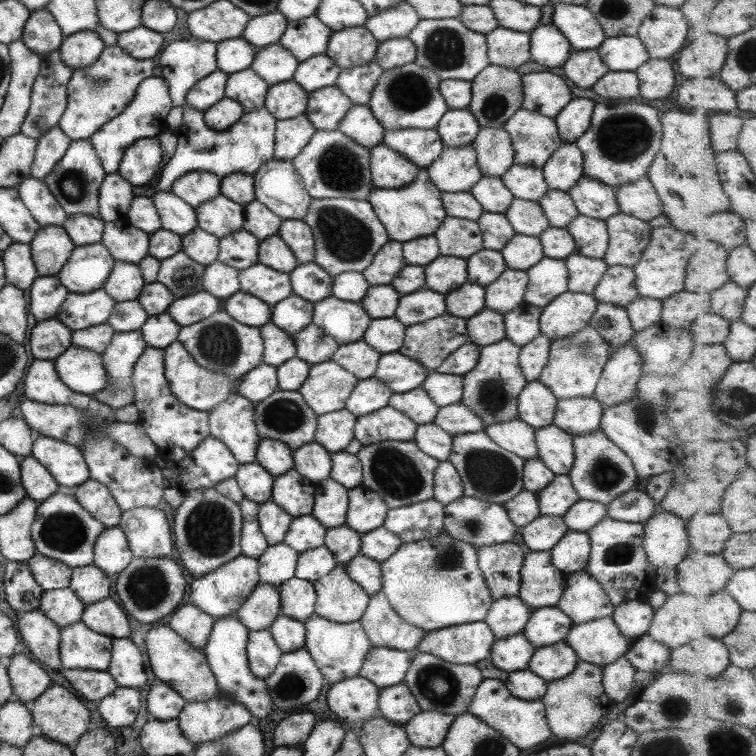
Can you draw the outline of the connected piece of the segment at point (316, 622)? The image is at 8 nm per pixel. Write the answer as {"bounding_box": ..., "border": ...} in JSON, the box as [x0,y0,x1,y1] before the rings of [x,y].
{"bounding_box":[304,613,372,685],"border":[[[313,613],[304,623],[304,648],[329,685],[359,675],[359,669],[372,647],[358,621],[345,624],[331,622]]]}

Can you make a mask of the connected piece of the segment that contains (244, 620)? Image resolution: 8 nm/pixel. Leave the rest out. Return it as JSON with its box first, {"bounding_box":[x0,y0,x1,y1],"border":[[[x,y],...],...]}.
{"bounding_box":[235,582,280,632],"border":[[[258,582],[253,592],[240,604],[235,617],[247,632],[265,630],[280,614],[279,593],[273,585]]]}

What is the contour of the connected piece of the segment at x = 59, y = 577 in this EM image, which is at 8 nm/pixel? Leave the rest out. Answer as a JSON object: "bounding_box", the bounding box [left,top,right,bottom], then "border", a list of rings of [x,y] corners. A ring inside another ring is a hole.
{"bounding_box":[26,553,72,591],"border":[[[35,553],[30,560],[26,561],[28,570],[33,579],[44,591],[67,588],[69,586],[72,569],[57,560],[46,558]]]}

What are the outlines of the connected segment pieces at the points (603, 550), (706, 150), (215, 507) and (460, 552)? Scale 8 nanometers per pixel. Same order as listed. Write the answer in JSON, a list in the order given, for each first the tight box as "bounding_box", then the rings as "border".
[{"bounding_box":[584,515,655,606],"border":[[[607,515],[601,519],[595,526],[587,530],[587,536],[591,542],[589,558],[584,572],[595,580],[613,606],[621,604],[628,600],[644,600],[651,590],[655,590],[654,569],[648,564],[642,547],[644,535],[644,523],[624,523],[620,520],[611,520]]]},{"bounding_box":[646,110,733,234],"border":[[[677,110],[660,116],[661,148],[646,172],[661,201],[662,214],[669,219],[671,227],[684,234],[691,234],[699,220],[733,208],[731,197],[719,178],[717,150],[713,150],[710,135],[710,117],[711,113],[707,111],[683,114]]]},{"bounding_box":[173,488,241,578],"border":[[[214,488],[191,490],[182,496],[182,502],[177,504],[173,518],[173,546],[179,552],[179,562],[193,578],[197,578],[216,570],[219,566],[234,560],[240,555],[241,513],[239,505],[220,496]]]},{"bounding_box":[380,533,492,629],"border":[[[441,533],[415,542],[401,543],[397,550],[380,563],[381,592],[403,621],[423,629],[482,621],[492,598],[478,568],[473,545]]]}]

